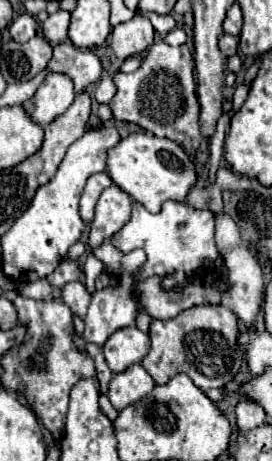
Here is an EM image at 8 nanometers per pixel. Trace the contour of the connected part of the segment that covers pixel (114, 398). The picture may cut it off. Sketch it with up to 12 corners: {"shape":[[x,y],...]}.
{"shape":[[142,365],[114,373],[108,399],[120,411],[150,393],[154,379]]}

